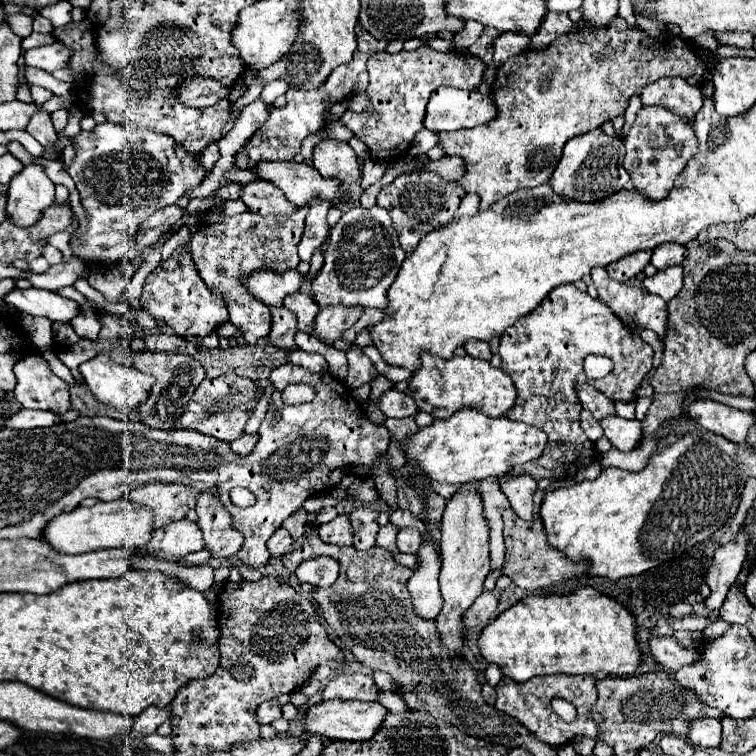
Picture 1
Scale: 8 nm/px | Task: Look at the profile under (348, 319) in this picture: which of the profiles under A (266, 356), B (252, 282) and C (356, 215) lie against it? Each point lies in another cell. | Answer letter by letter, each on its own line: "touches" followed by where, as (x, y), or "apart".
A: apart
B: apart
C: touches (343, 306)

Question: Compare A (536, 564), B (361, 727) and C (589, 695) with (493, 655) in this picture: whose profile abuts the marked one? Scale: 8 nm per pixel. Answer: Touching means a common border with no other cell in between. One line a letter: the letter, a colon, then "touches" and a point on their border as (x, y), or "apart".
A: touches (537, 591)
B: apart
C: touches (546, 674)

